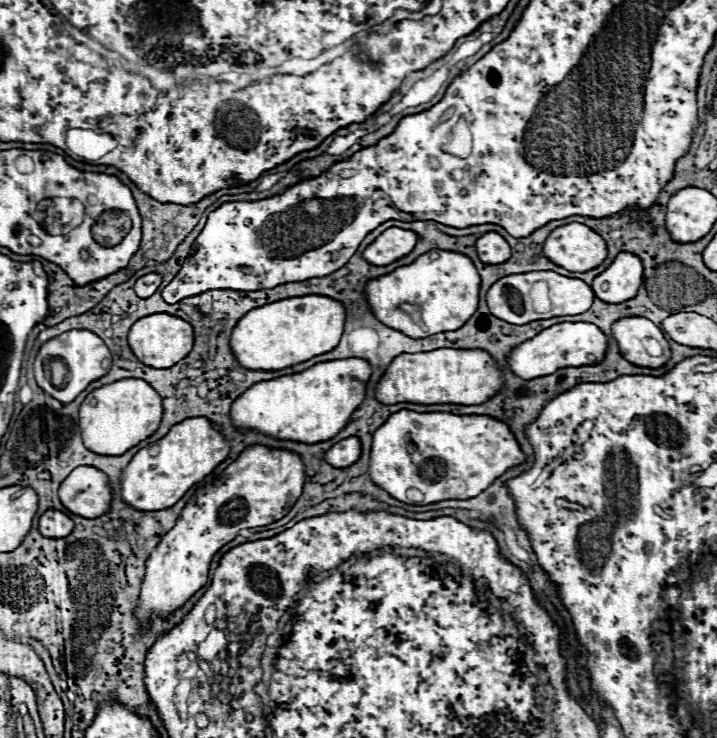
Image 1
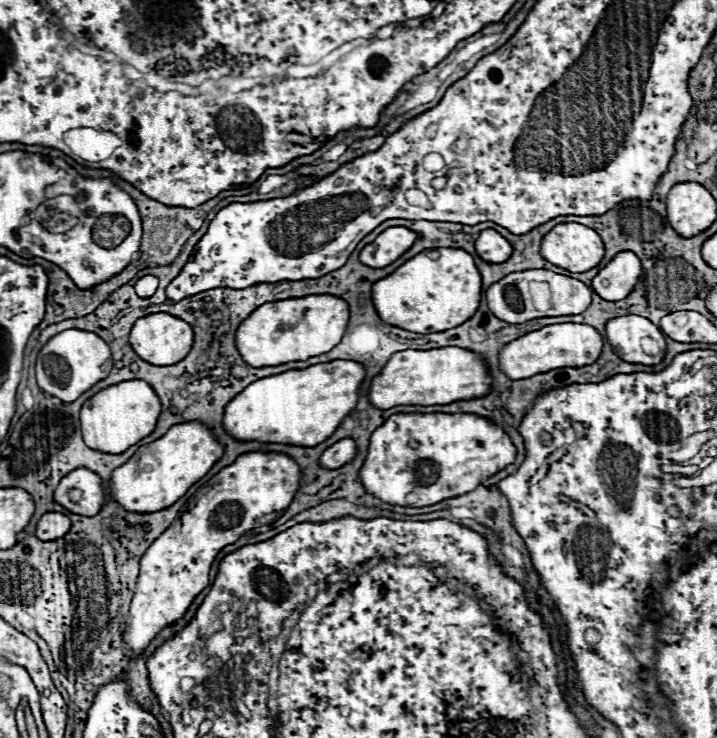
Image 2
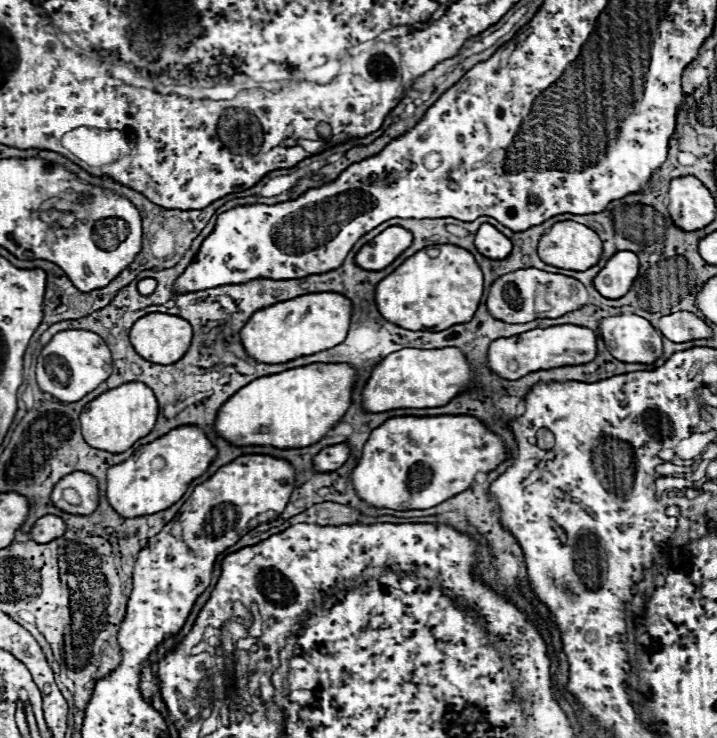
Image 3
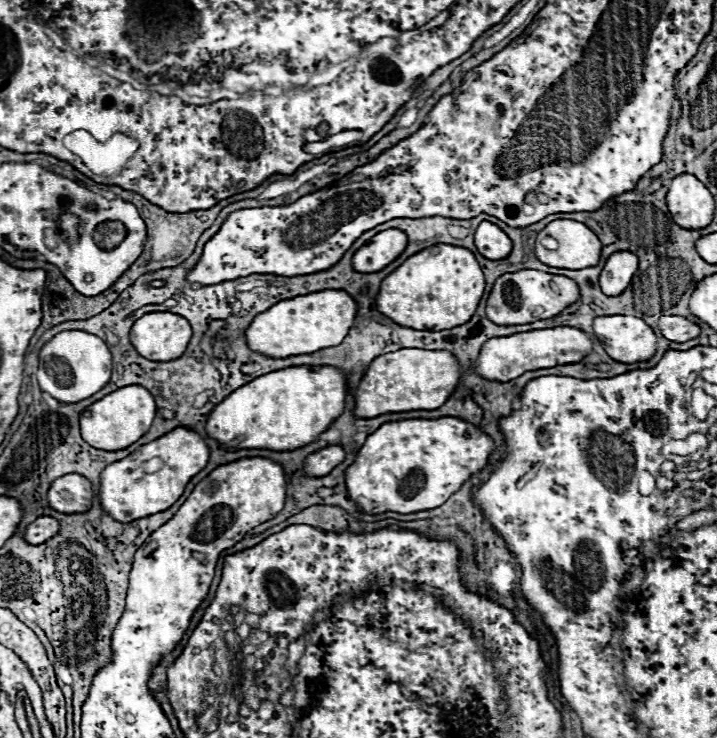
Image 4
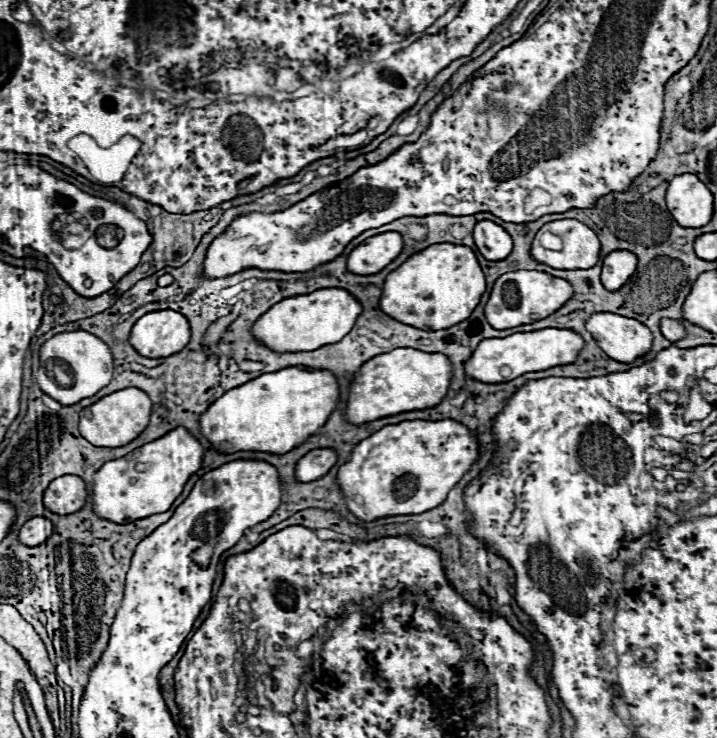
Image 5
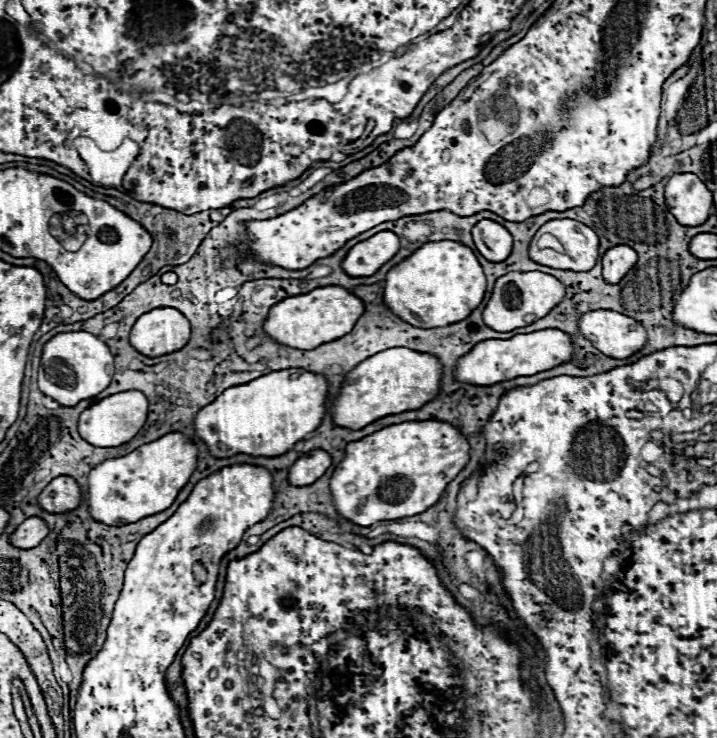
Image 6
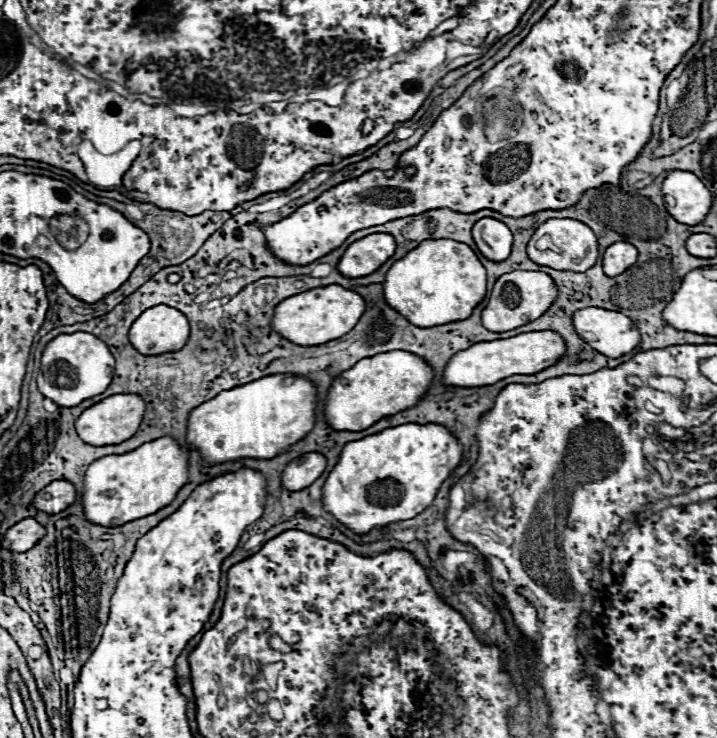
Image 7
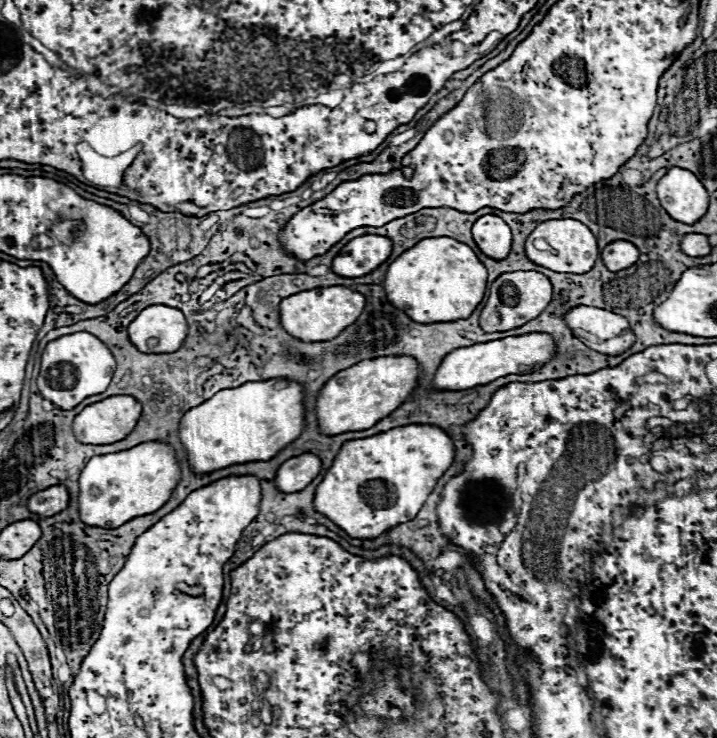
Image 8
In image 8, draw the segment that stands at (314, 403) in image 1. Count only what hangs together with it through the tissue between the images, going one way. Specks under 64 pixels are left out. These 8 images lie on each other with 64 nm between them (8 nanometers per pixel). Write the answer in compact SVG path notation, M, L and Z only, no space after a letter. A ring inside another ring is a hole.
M272 378L272 380L248 382L248 384L238 386L238 388L220 390L216 396L212 396L204 404L200 404L196 408L190 408L182 416L182 422L180 422L180 442L184 444L184 448L188 452L188 464L190 464L190 468L194 472L212 472L212 470L220 470L220 468L226 468L226 466L232 466L232 464L244 464L244 462L252 462L252 460L270 460L272 456L276 456L276 452L280 452L280 448L284 448L286 444L290 444L292 440L296 440L296 436L302 434L302 430L304 430L304 416L306 416L306 406L304 406L302 400L304 400L304 388L300 384L290 382L290 380L284 380L284 378Z

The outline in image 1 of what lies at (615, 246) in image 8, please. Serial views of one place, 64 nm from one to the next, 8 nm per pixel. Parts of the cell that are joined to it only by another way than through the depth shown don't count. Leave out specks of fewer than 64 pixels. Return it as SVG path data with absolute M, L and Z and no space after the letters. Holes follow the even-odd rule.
M620 252L614 262L594 278L592 290L596 292L596 298L608 304L620 304L636 296L642 276L644 268L640 258L630 252Z

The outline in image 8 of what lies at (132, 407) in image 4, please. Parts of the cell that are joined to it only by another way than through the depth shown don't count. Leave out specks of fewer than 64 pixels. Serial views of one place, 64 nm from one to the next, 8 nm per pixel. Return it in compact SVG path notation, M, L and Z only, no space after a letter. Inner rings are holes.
M110 396L90 404L74 418L74 436L82 444L114 444L136 428L142 404L132 396Z

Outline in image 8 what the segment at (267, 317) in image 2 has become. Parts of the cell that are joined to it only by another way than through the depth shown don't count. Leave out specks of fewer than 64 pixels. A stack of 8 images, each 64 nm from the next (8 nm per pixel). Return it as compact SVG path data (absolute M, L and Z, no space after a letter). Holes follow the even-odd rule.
M346 286L312 288L280 302L280 326L302 342L324 342L336 338L348 324L354 324L364 310L364 296Z

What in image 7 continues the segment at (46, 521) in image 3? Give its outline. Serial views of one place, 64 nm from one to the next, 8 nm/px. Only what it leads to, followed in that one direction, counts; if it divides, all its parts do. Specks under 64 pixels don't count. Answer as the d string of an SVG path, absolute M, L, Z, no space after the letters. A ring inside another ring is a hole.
M26 518L18 524L14 524L6 536L2 546L12 552L28 552L28 548L34 548L40 538L46 536L46 530L42 524L38 524L34 518Z

